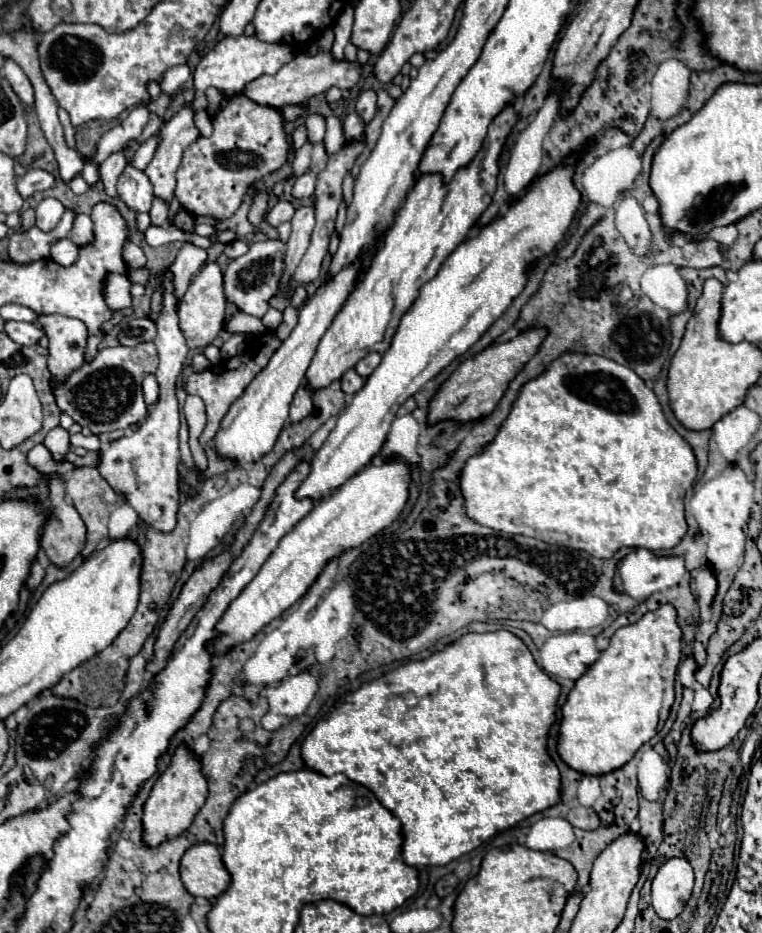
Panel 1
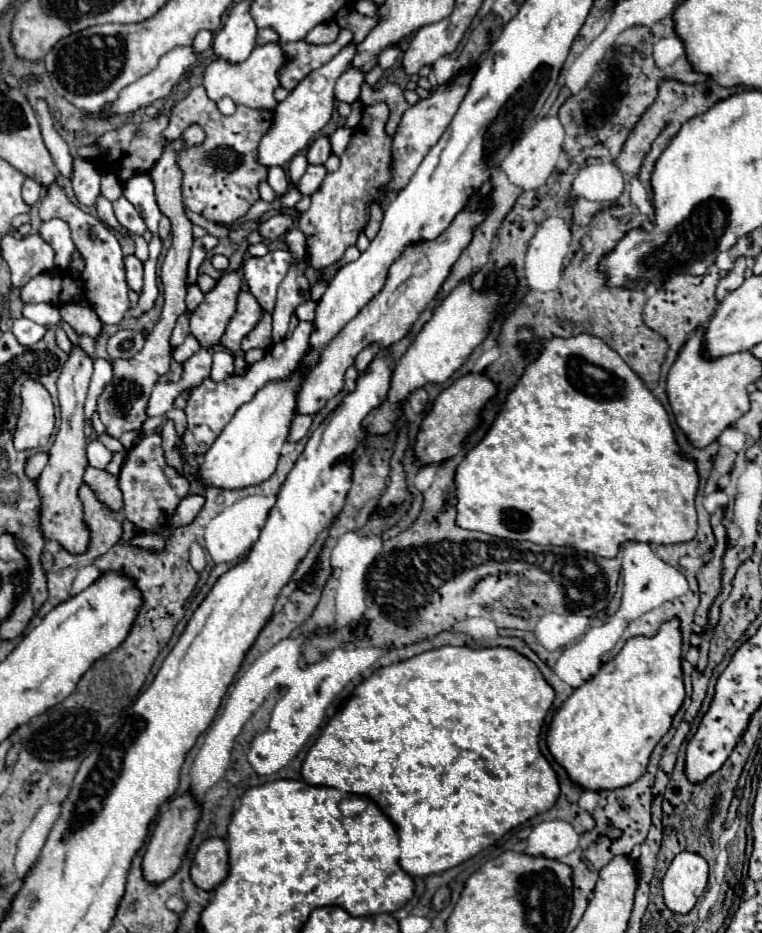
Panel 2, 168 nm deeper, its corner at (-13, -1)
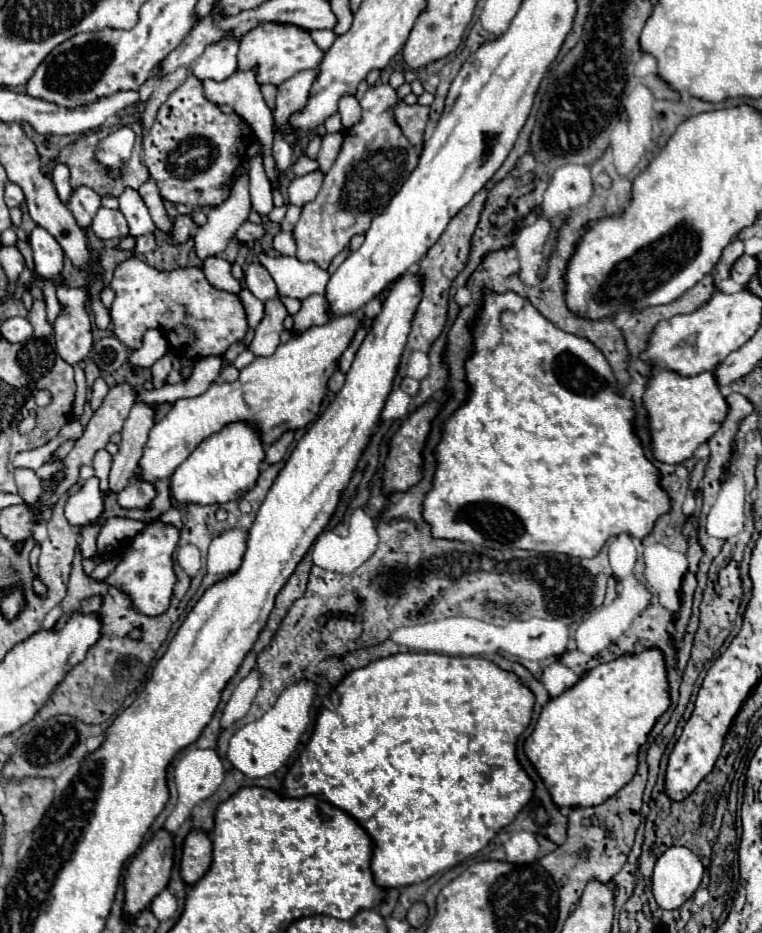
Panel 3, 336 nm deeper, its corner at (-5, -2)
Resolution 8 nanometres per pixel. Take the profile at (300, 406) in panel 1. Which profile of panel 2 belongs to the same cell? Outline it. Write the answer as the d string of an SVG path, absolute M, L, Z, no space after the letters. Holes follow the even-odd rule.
M296 414L294 422L292 422L292 428L290 428L288 440L294 440L294 442L302 440L308 434L308 428L312 424L312 418L314 418L312 414Z

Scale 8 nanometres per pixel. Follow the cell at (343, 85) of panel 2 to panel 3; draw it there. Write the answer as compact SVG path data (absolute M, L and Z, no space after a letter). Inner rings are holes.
M354 95L342 97L342 101L340 101L340 117L342 117L344 131L360 121L360 103L358 103L358 99Z

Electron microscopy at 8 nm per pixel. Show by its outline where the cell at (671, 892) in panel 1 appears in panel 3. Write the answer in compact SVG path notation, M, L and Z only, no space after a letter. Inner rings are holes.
M668 847L656 861L652 895L662 909L678 909L694 895L704 867L688 847Z

